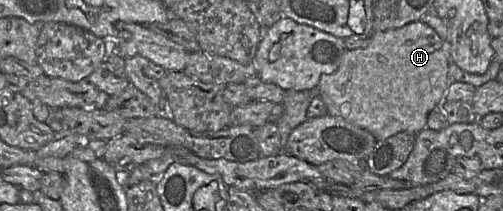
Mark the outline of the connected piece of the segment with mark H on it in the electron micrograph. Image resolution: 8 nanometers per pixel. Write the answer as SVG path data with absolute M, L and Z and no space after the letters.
M413 21L402 27L373 32L372 40L365 48L345 50L338 69L321 76L318 91L329 115L368 130L376 140L387 139L399 132L416 136L427 127L429 113L445 100L450 63L451 44L428 24Z

